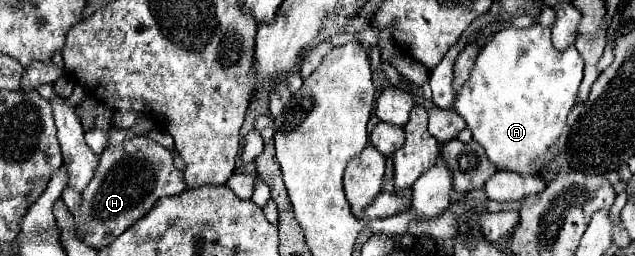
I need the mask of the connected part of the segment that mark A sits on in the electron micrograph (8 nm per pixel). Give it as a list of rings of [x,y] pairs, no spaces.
[[[533,24],[527,28],[509,26],[497,32],[479,52],[469,80],[461,88],[461,94],[455,100],[455,110],[465,118],[467,128],[473,132],[473,140],[479,142],[489,160],[501,170],[513,170],[521,174],[533,172],[533,162],[545,156],[549,148],[559,140],[567,130],[567,116],[575,106],[577,88],[581,84],[584,61],[581,54],[569,46],[557,50],[551,44],[551,34],[547,26]]]

